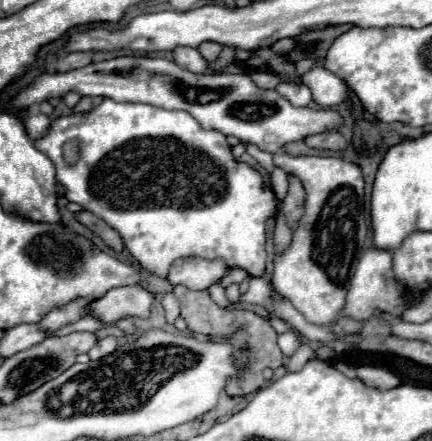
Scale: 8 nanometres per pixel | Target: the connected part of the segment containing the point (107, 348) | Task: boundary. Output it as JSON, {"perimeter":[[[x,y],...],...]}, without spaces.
{"perimeter":[[[115,336],[101,338],[101,340],[91,348],[89,358],[91,358],[91,360],[99,360],[99,358],[103,358],[103,356],[111,354],[115,348],[117,348],[117,338],[115,338]]]}

